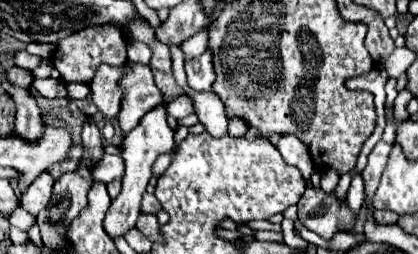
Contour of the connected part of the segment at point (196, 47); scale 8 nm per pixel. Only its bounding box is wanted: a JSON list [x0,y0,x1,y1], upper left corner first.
[182,29,208,59]

